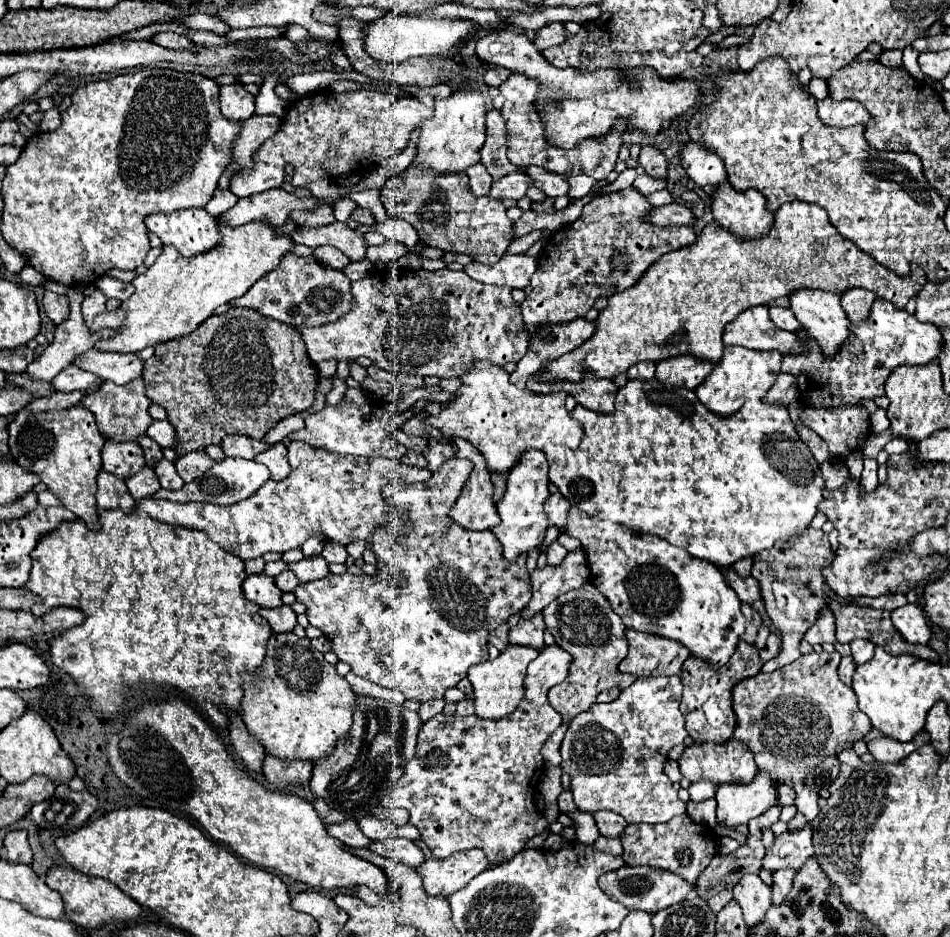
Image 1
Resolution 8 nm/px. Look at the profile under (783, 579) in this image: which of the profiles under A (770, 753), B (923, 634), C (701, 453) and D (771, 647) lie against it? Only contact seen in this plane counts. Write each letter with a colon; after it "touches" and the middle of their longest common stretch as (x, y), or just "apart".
A: touches (780, 666)
B: touches (899, 607)
C: touches (782, 541)
D: touches (778, 649)

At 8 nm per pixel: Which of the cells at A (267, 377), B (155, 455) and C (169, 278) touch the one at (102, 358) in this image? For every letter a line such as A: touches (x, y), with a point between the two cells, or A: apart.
A: touches (143, 369)
B: apart
C: touches (113, 351)

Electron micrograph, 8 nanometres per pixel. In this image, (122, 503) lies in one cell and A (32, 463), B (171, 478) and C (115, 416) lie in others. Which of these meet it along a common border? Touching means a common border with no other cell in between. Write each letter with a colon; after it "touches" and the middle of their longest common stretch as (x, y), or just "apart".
A: touches (96, 489)
B: apart
C: apart

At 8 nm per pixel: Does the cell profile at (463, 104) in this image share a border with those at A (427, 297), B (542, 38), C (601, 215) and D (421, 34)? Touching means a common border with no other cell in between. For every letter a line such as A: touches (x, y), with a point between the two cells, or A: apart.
A: apart
B: apart
C: apart
D: apart

